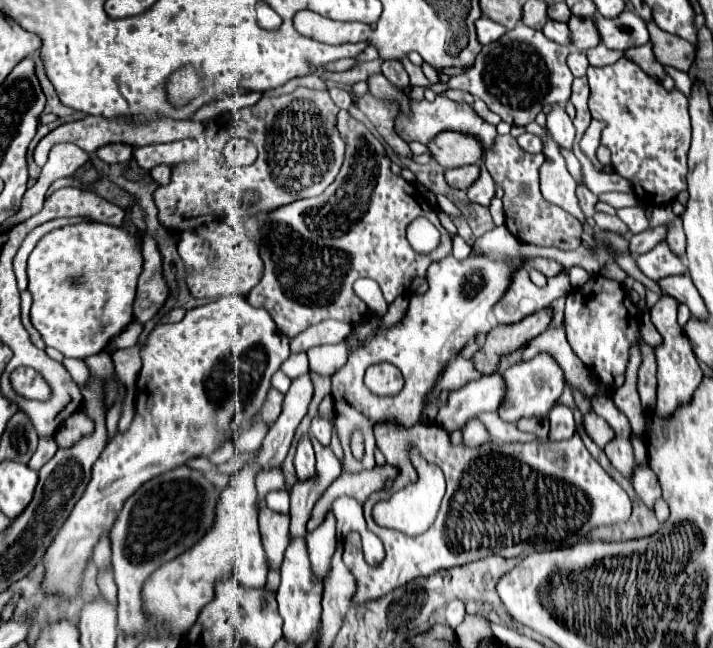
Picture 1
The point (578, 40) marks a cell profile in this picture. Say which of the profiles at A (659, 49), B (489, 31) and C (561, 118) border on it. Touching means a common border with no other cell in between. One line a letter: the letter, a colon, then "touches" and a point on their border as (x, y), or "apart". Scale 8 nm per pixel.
A: apart
B: apart
C: apart

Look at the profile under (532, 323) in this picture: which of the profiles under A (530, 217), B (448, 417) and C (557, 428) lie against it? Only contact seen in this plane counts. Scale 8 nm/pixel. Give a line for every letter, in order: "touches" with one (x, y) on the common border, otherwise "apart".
A: apart
B: touches (490, 374)
C: apart

